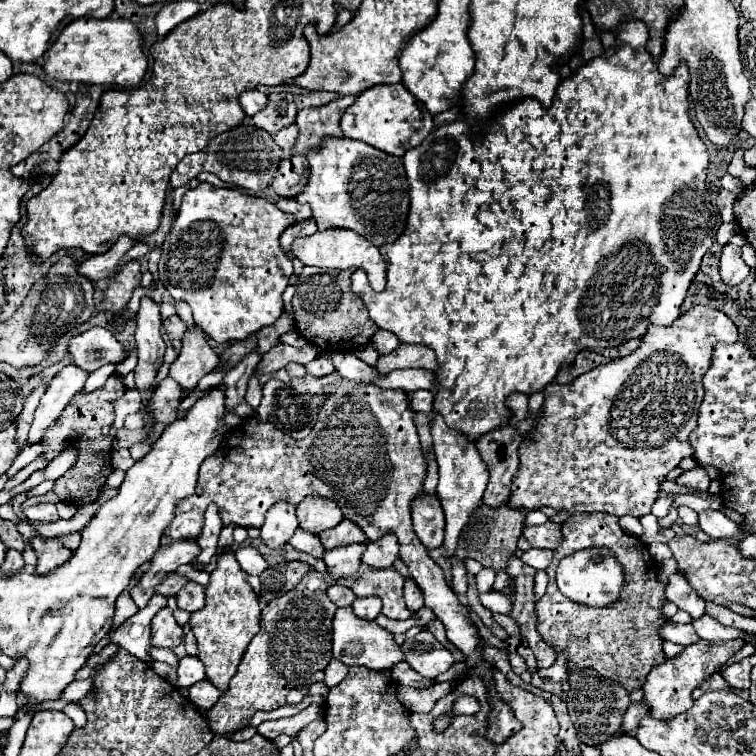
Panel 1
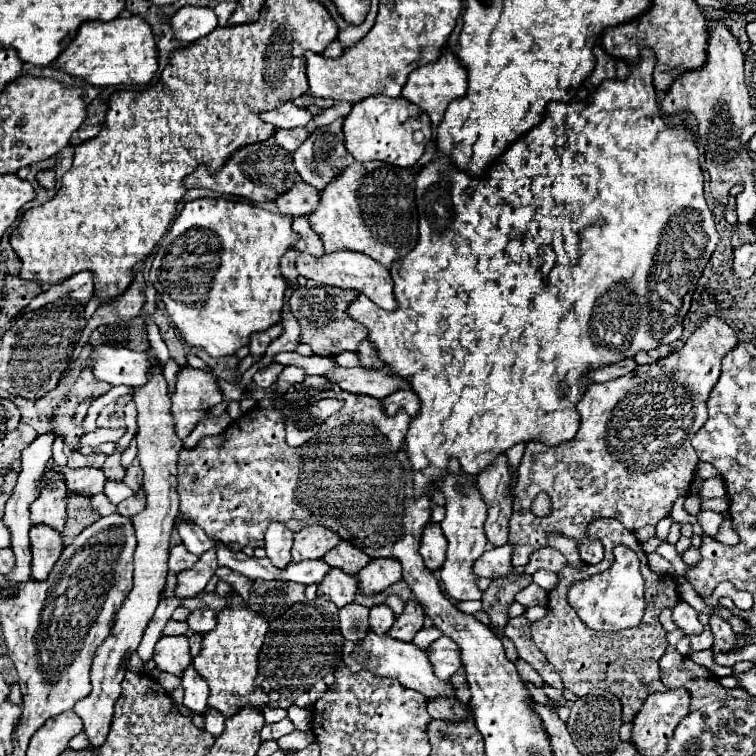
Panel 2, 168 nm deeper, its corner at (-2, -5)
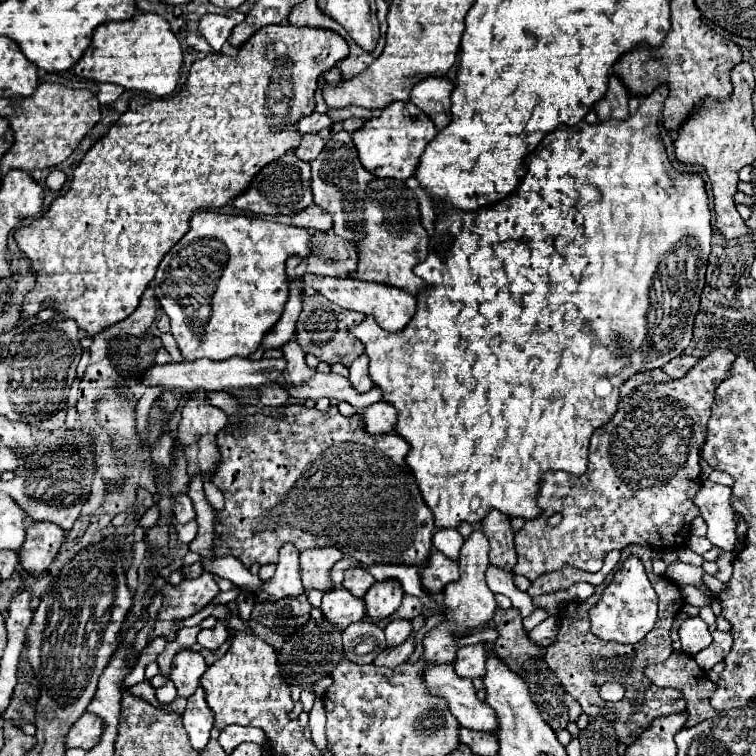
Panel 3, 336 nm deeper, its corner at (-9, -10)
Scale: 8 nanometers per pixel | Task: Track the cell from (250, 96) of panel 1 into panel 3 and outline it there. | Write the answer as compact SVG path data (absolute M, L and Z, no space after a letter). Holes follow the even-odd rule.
M313 112L311 116L305 116L305 118L299 120L297 130L299 130L301 134L315 134L315 132L319 132L319 130L331 126L331 124L333 124L333 122L331 122L331 118L329 118L327 114L317 114L317 112Z

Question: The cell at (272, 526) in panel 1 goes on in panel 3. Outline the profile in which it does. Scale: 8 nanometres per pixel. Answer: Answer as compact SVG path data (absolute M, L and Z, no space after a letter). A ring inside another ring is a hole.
M285 544L279 550L279 564L273 578L259 586L253 594L257 600L281 600L303 592L305 590L299 578L299 550L293 544Z

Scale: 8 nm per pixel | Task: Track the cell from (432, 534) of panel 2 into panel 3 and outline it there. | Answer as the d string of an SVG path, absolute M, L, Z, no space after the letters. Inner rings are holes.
M431 554L427 566L421 570L421 586L427 594L439 594L455 580L459 580L459 566L443 554Z

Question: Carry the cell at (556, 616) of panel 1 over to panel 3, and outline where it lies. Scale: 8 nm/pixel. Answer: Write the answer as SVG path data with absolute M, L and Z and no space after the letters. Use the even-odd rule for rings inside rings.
M627 546L627 548L625 548L625 550L623 550L623 552L621 552L621 558L620 558L620 560L619 560L619 562L618 562L618 564L617 564L617 566L616 566L616 567L615 567L615 570L614 570L614 571L615 571L615 572L611 572L611 573L610 573L610 574L608 574L608 575L607 575L607 577L606 577L606 578L605 578L605 580L604 580L604 582L603 582L603 583L602 583L602 584L600 584L600 585L599 585L599 586L596 586L596 587L595 587L595 592L594 592L594 595L593 595L593 596L591 596L591 598L589 598L589 600L587 600L587 602L581 602L581 604L577 604L577 602L573 602L573 604L567 604L567 606L563 606L563 610L561 610L561 612L559 612L559 620L561 620L561 628L559 628L559 638L557 638L557 642L555 642L555 644L553 644L553 646L549 646L549 648L545 648L545 662L547 662L547 666L549 666L549 670L553 670L553 674L555 674L555 676L557 676L557 678L559 678L559 682L561 682L561 686L563 686L563 690L565 690L565 692L567 692L567 694L571 694L571 696L573 696L573 698L575 698L575 700L577 700L577 702L579 702L579 704L581 704L581 708L583 708L583 712L585 712L585 714L587 714L587 716L589 716L589 720L593 720L593 718L595 718L595 716L601 716L601 714L603 714L603 716L607 716L607 720L611 720L611 722L613 722L613 724L615 724L615 722L621 722L621 732L617 732L617 738L619 738L619 742L621 742L621 744L625 744L625 746L631 746L631 744L633 744L633 742L635 742L635 738L639 738L639 736L641 736L641 734L643 734L643 730L647 730L647 728L649 728L649 724L651 724L651 722L653 722L653 720L655 720L655 718L661 718L661 716L669 716L669 714L681 714L681 712L683 712L683 710L685 710L685 700L683 700L683 694L681 694L681 692L679 692L679 690L667 690L667 688L659 688L659 686L653 686L653 684L651 684L651 682L649 682L649 680L647 680L647 678L645 678L645 674L643 674L643 668L645 668L645 666L649 666L649 664L655 664L655 662L665 662L665 660L667 660L667 658L669 658L669 654L671 654L671 652L673 652L673 648L671 648L671 638L669 638L669 628L671 628L671 622L673 622L673 618L675 618L675 614L677 614L677 612L679 612L679 610L681 610L681 606L683 606L683 596L681 596L681 592L679 592L679 588L677 588L677 586L675 586L675 584L673 584L673 582L669 582L669 580L665 580L665 576L655 576L655 574L653 574L653 572L651 572L651 550L645 550L645 548L643 548L643 546ZM629 556L639 556L639 558L641 558L641 562L643 562L643 566L645 566L645 572L647 572L647 576L649 576L649 580L651 580L651 584L653 584L653 588L655 588L655 592L657 592L657 596L659 596L659 618L657 618L657 622L655 622L655 628L653 628L653 630L651 630L651 632L649 632L649 634L647 634L647 636L645 636L645 638L643 638L643 640L639 640L639 642L637 642L637 644L617 644L617 642L605 642L605 640L601 640L601 638L597 638L597 636L595 636L595 634L593 634L593 632L591 632L591 628L589 628L589 620L587 620L587 618L589 618L589 610L591 610L591 608L593 608L593 605L594 605L594 604L596 604L596 603L597 603L597 602L598 602L598 601L599 601L599 600L600 600L600 598L601 598L601 596L602 596L602 593L603 593L603 591L604 591L604 590L605 590L605 589L606 589L606 587L607 587L607 586L608 586L608 585L609 585L609 584L610 584L610 582L611 582L611 581L612 581L612 579L613 579L613 576L614 576L614 573L615 573L615 572L616 572L616 571L617 571L617 570L619 570L619 569L620 569L620 568L621 568L621 567L622 567L622 565L623 565L623 562L625 562L625 560L627 560L627 558L629 558ZM605 682L619 682L619 684L623 684L623 686L625 686L625 690L627 690L627 692L625 692L625 698L623 698L623 700L621 700L621 702L619 702L619 704L611 704L611 702L605 702L605 700L601 700L601 696L599 696L599 694L597 694L597 692L599 692L599 686L601 686L601 684L605 684Z

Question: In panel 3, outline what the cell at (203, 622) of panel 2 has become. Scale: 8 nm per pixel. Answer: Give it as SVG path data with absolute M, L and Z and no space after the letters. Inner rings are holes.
M217 622L213 630L201 630L197 636L197 642L207 650L217 650L227 638L229 638L229 630L221 622Z

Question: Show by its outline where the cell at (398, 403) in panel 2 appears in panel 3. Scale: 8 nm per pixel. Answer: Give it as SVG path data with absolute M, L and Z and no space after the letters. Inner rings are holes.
M377 402L363 408L361 418L369 434L389 434L393 430L393 422L397 422L397 414L387 402Z

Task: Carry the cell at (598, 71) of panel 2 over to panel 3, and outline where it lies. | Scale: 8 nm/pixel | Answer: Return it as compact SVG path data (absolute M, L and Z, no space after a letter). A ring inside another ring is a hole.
M611 76L605 100L611 106L611 116L613 118L617 118L617 120L627 120L629 118L629 110L627 110L629 94L627 94L627 88L623 86L623 82L617 76Z

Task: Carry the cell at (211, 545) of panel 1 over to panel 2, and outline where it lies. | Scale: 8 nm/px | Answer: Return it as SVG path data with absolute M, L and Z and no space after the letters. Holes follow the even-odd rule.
M210 547L200 555L196 565L192 569L186 569L182 575L178 575L178 585L176 585L176 597L194 597L198 595L210 577L214 575L218 567L216 559L216 547Z

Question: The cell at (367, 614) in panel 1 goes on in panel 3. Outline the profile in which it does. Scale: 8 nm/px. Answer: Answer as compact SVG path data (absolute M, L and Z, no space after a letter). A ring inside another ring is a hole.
M395 618L387 628L385 628L385 636L387 636L387 646L399 646L403 644L409 636L411 636L413 628L409 620L403 618Z

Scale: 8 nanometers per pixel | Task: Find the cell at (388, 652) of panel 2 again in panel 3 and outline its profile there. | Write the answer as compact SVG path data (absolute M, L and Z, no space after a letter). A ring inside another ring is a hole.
M429 666L429 670L425 670L425 684L431 694L449 702L453 716L463 728L489 734L497 732L495 710L475 696L473 682L457 676L453 666Z

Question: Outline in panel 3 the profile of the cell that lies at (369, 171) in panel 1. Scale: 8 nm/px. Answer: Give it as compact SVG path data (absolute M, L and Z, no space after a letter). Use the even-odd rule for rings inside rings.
M375 178L367 188L365 200L365 232L367 238L359 244L359 268L353 278L361 282L379 282L401 288L417 296L425 282L413 274L413 268L427 258L429 236L419 220L419 206L405 182L391 178Z

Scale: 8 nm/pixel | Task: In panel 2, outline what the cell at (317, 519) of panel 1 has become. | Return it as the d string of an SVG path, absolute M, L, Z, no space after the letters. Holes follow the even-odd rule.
M308 525L294 535L292 561L322 559L326 551L330 551L334 545L338 545L338 541L340 541L340 537L336 531L332 531L324 525Z

